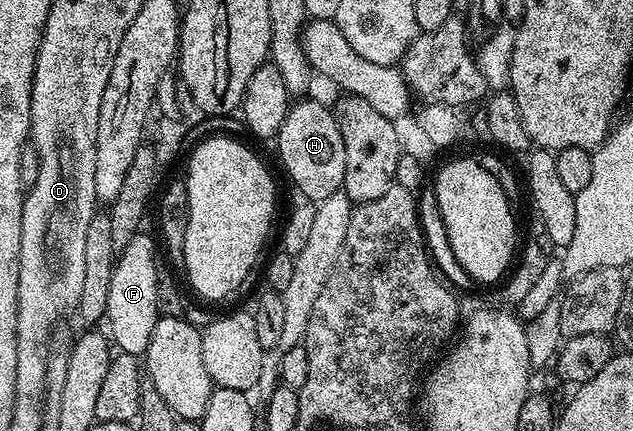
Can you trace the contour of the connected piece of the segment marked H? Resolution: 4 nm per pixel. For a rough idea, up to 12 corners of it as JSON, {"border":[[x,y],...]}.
{"border":[[292,102],[279,159],[307,201],[340,190],[345,141],[332,108]]}

